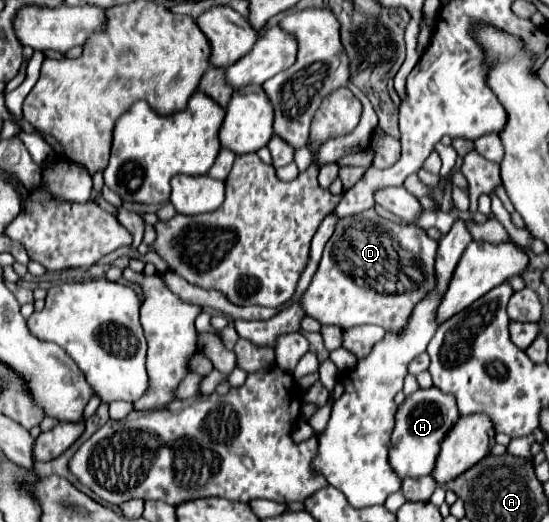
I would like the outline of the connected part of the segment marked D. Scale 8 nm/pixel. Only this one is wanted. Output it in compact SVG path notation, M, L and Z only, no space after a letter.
M367 209L353 217L343 217L335 225L335 233L325 245L323 259L309 289L301 299L301 309L307 317L317 319L323 325L337 325L341 329L355 325L381 325L385 331L399 331L407 323L415 303L435 287L435 253L437 241L429 239L425 229L407 223L393 223Z

